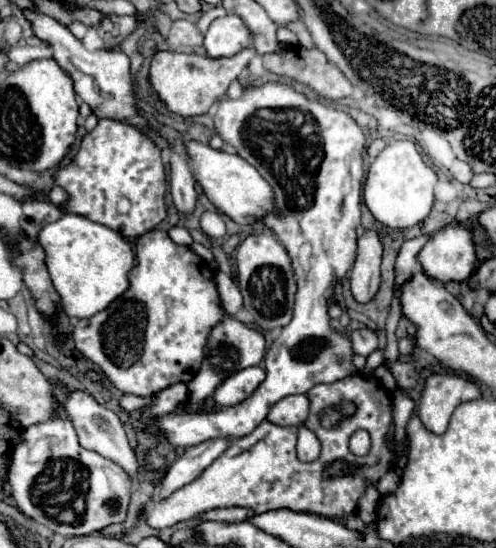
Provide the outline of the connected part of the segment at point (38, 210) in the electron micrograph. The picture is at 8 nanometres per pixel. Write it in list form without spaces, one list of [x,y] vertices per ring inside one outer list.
[[[35,199],[35,201],[29,201],[29,203],[23,203],[23,217],[21,217],[21,229],[27,233],[27,237],[31,241],[37,239],[39,231],[47,225],[47,223],[53,223],[57,219],[61,219],[63,211],[53,205],[53,203],[47,203],[47,201],[41,201],[41,199]]]

